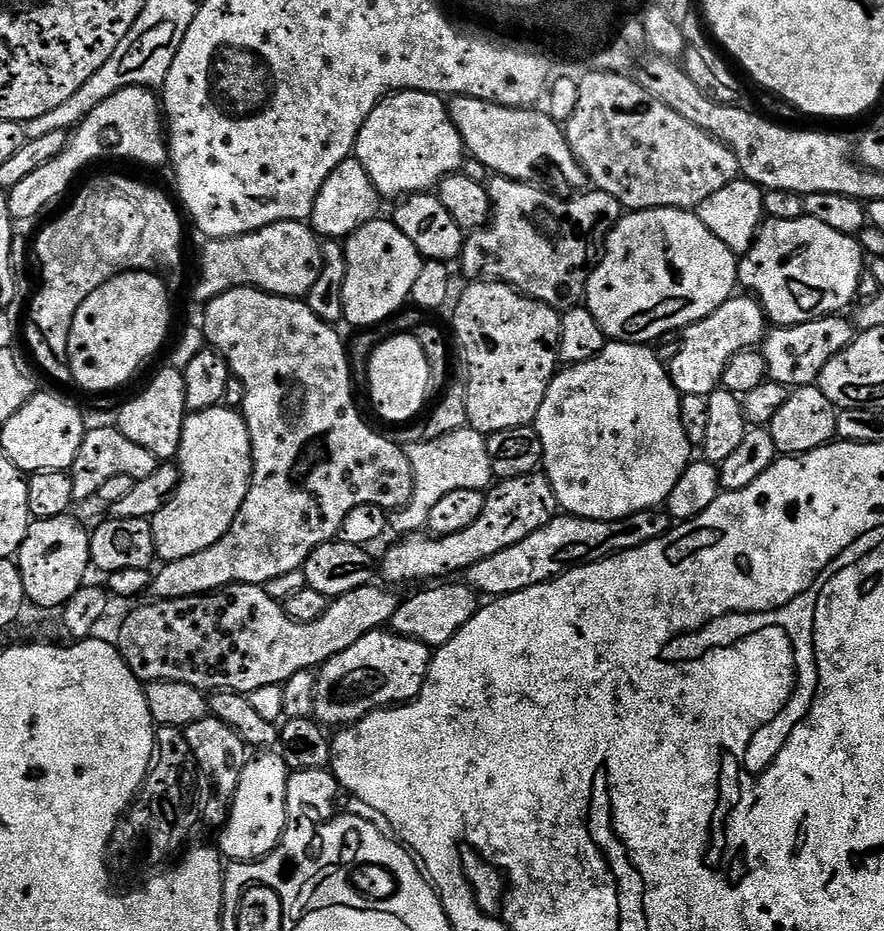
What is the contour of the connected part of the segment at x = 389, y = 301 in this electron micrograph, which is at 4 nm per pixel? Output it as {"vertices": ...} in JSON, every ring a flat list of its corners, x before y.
{"vertices":[[377,218,359,228,347,237,344,249,344,320,367,330,395,316,409,303,424,261,414,242,391,219]]}

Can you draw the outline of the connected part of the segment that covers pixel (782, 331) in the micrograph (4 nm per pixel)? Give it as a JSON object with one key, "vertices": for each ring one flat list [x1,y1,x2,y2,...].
{"vertices":[[837,314,801,324,773,327,762,341,768,379,784,384,790,390,815,385,822,370,826,370,826,362,830,362,830,358,838,358,838,354,842,354,842,350,846,350,846,346,850,346,850,342,858,335,853,321,846,317]]}

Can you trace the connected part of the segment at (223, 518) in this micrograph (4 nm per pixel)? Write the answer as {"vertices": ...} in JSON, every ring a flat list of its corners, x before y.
{"vertices":[[229,406,194,412,184,417,178,453,180,484,166,506,151,517,156,555,161,561,186,558,214,546,234,522,252,477,252,447,246,422]]}

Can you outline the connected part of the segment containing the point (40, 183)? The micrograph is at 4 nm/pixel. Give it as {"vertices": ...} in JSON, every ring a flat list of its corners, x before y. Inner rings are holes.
{"vertices":[[123,88,118,90,106,102,94,106,86,119,80,121,71,133,68,145,46,166,41,166,39,170,34,170,27,178,22,178,18,186,14,186,8,192,8,201,10,202,10,214,13,221,32,220,51,200,56,200,72,184,72,179,83,170,87,164,92,164,95,160,133,160,136,164,149,164,156,168,159,164,167,165,168,141,166,139,166,120,162,115,162,104,158,99,157,93,151,88]]}

